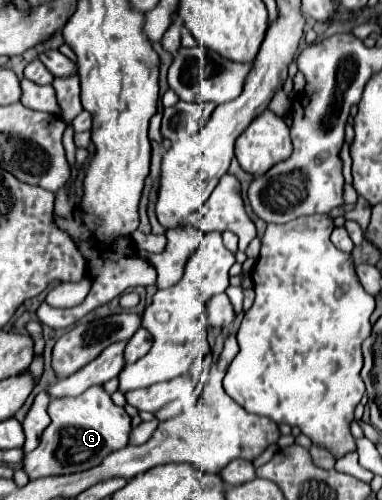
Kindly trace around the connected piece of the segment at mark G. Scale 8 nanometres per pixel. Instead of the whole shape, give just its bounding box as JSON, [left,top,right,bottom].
[23,387,131,481]

